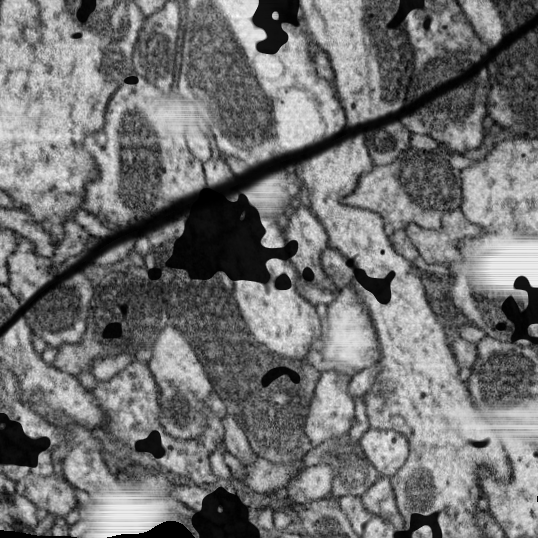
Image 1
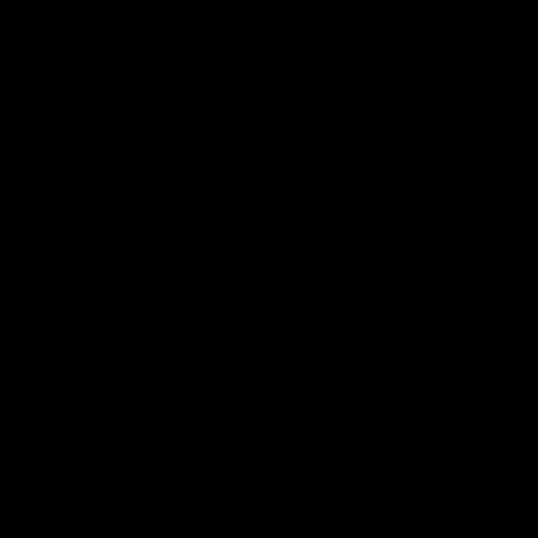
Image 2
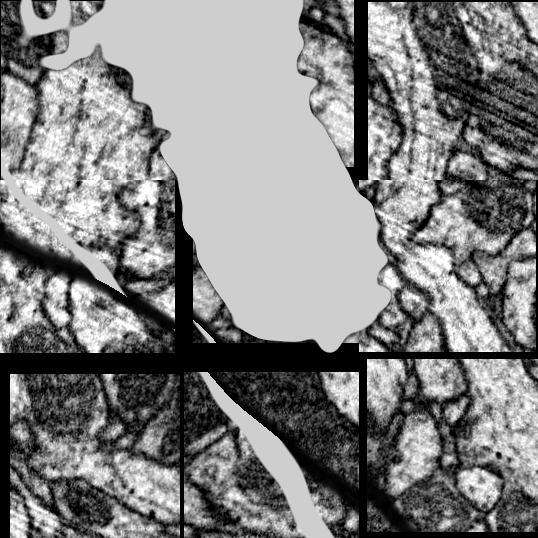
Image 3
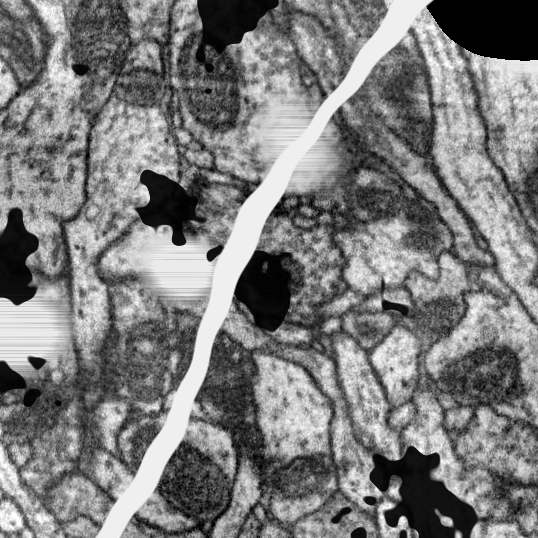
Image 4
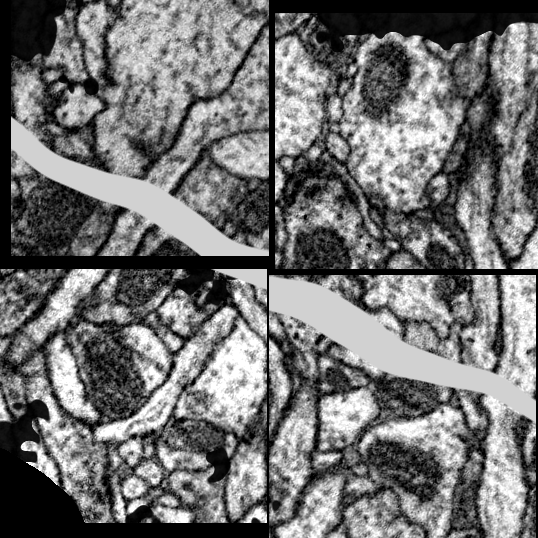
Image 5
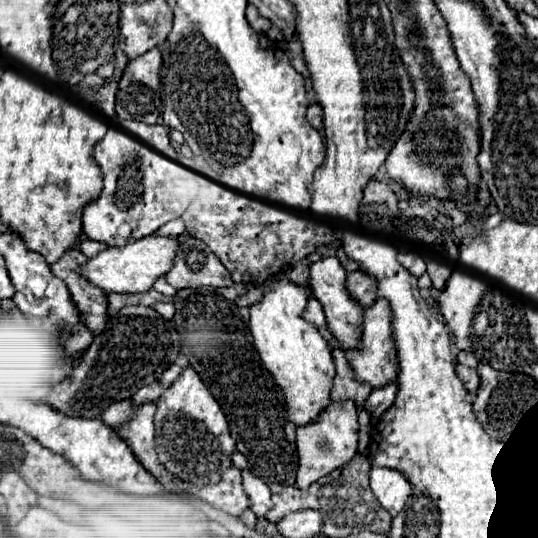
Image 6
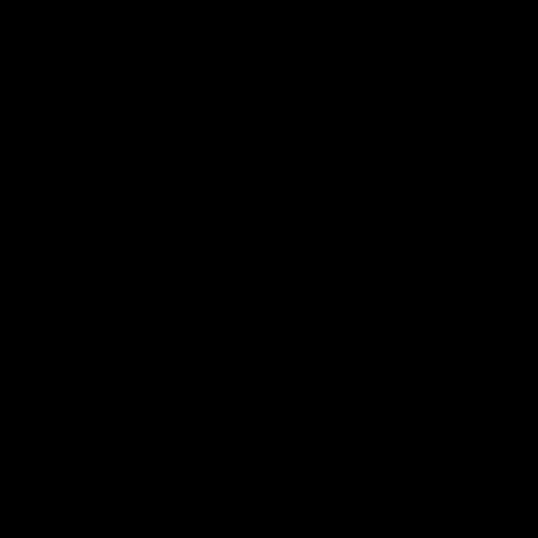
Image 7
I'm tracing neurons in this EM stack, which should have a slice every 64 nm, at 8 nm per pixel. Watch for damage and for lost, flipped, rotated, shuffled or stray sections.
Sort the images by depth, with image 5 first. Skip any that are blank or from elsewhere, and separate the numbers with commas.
5, 4, 6, 3, 1

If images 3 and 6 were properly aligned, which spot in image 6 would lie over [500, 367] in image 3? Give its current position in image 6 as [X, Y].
[429, 361]

